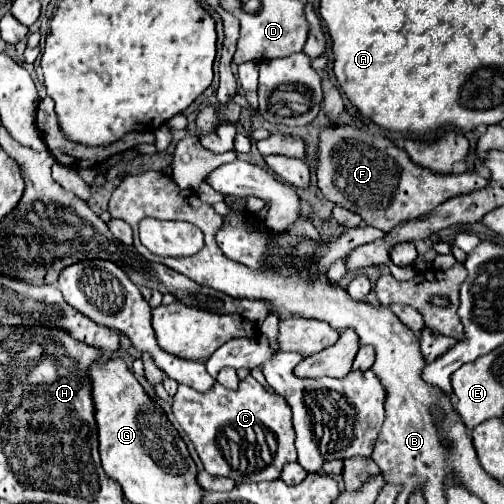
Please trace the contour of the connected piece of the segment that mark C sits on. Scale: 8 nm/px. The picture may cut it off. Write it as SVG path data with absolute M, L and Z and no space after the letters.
M247 376L239 382L237 390L229 390L219 382L213 384L207 392L197 392L195 388L179 386L173 396L173 414L189 440L193 442L205 470L213 476L225 476L239 482L259 482L259 480L277 480L281 476L281 468L287 462L297 460L295 450L295 432L291 424L291 408L289 404L275 392L263 388L253 376Z

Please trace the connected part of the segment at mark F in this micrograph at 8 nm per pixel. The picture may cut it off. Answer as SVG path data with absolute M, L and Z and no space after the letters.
M329 126L321 132L319 140L317 184L327 200L359 214L369 226L389 232L401 222L429 214L449 198L489 186L489 180L471 170L463 174L435 174L413 164L405 150L395 148L381 132Z

